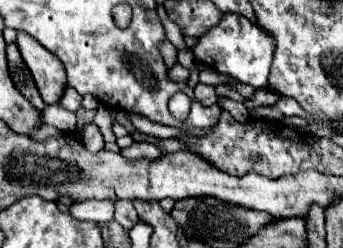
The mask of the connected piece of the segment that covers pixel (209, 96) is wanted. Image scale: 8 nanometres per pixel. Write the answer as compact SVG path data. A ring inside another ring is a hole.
M197 85L195 89L193 89L193 93L195 93L195 99L201 103L201 105L213 105L213 103L217 103L217 95L215 95L215 91L213 91L213 87L211 85Z

